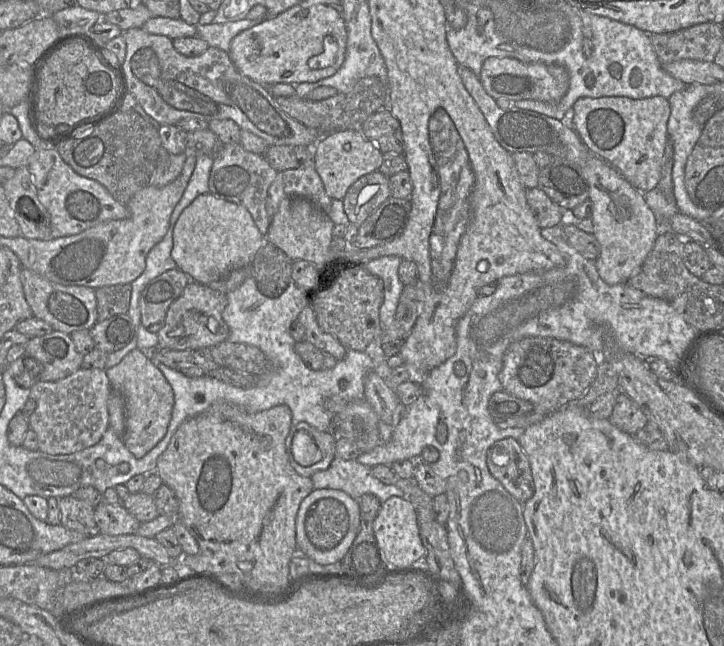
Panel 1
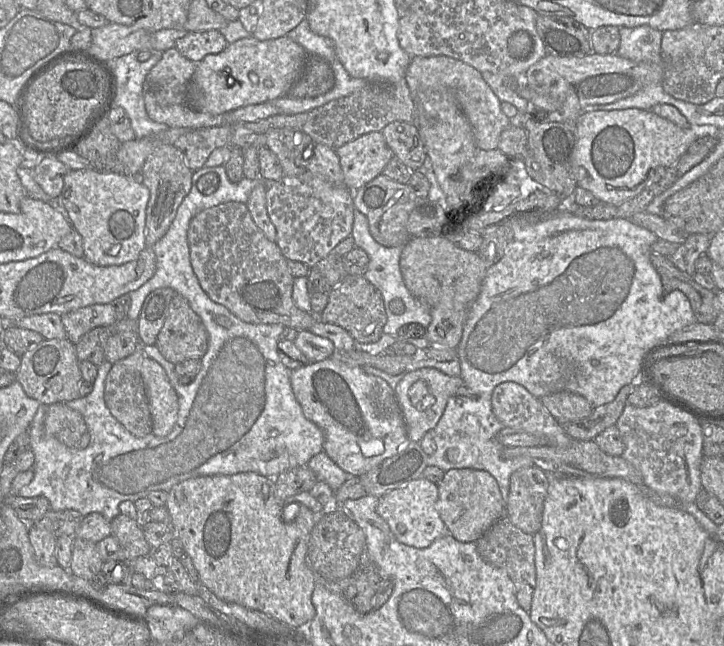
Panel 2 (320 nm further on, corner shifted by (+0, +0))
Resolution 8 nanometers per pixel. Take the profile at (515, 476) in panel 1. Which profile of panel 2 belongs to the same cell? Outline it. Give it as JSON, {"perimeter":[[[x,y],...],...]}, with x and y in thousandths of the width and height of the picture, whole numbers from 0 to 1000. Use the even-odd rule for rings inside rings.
{"perimeter":[[[742,721],[718,724],[706,735],[698,797],[710,814],[733,828],[744,822],[757,754],[758,734]]]}

